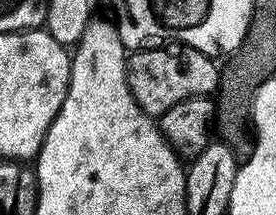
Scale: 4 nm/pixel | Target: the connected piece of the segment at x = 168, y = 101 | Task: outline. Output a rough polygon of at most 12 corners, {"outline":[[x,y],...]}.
{"outline":[[181,44],[138,48],[128,88],[160,116],[192,94],[213,95],[219,63]]}

